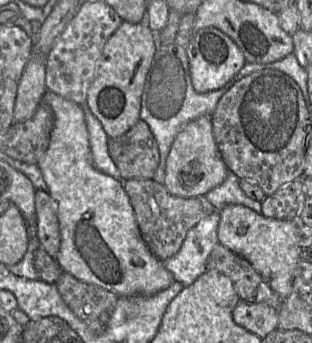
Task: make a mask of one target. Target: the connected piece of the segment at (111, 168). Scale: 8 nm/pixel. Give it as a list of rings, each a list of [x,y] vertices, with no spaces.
[[[82,105],[85,113],[85,121],[88,130],[88,140],[92,160],[95,167],[101,172],[108,174],[115,179],[122,180],[119,169],[112,160],[108,150],[108,135],[101,122],[91,112],[87,105]]]

